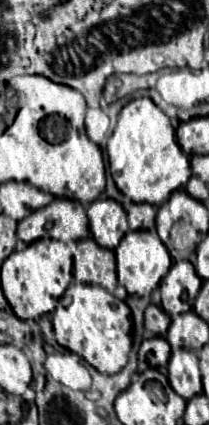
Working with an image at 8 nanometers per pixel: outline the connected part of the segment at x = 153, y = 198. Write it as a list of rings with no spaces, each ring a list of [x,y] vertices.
[[[138,97],[126,103],[118,115],[118,123],[108,137],[108,171],[116,187],[134,203],[164,203],[172,191],[184,187],[192,175],[190,159],[176,141],[174,127],[164,111],[150,97]]]

